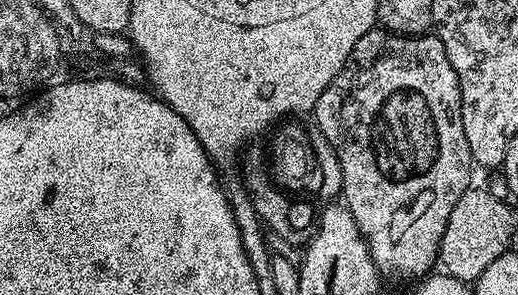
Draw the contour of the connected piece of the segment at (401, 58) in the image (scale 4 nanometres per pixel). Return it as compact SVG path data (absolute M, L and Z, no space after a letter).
M379 26L372 28L359 39L357 46L353 46L353 54L349 54L349 58L343 69L337 74L337 78L333 78L333 82L329 82L329 86L321 94L321 98L317 98L313 109L314 116L316 122L319 123L317 131L325 134L329 146L333 146L337 158L341 162L341 174L343 175L341 200L353 214L353 218L367 242L367 249L371 252L375 267L384 277L426 277L434 269L431 267L436 267L441 238L445 234L449 214L453 214L453 206L472 183L471 168L473 169L469 142L465 142L465 126L461 122L461 90L457 82L457 74L449 62L449 54L445 54L445 46L441 43L439 37L434 34L398 36L396 32L386 31Z

